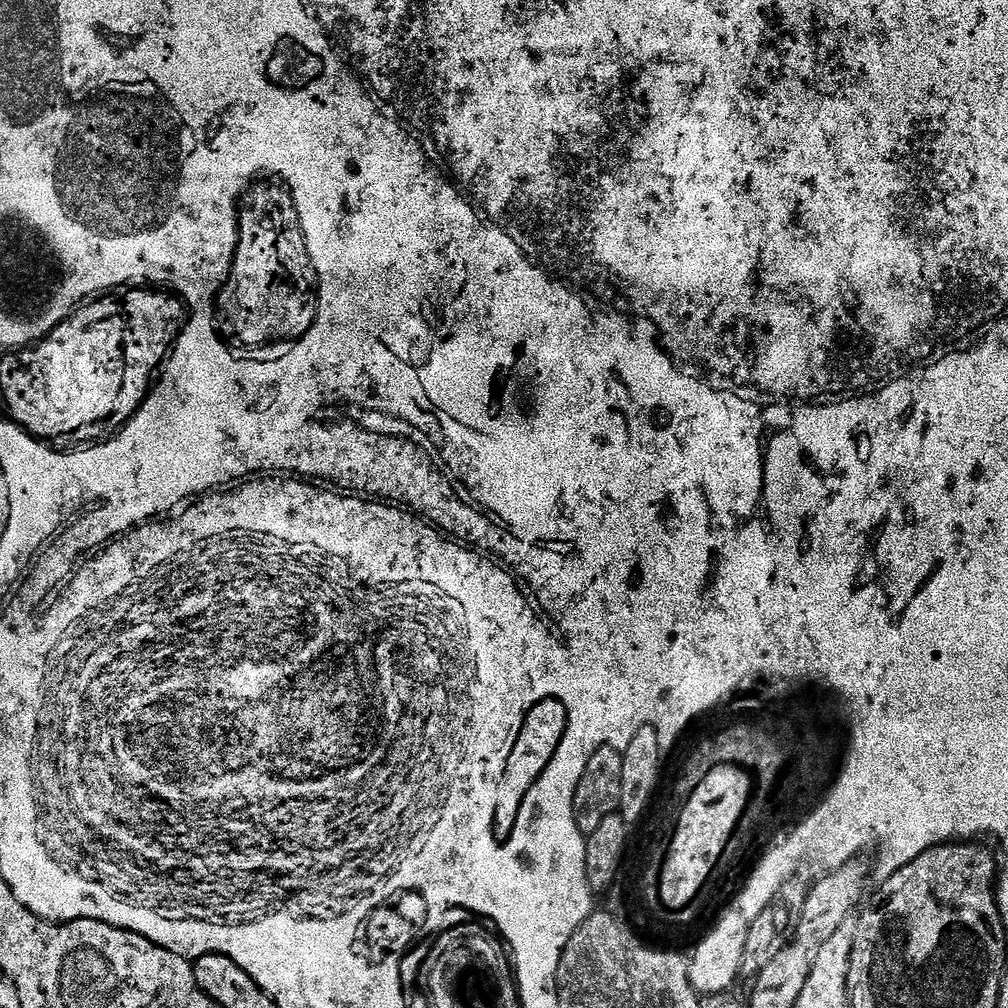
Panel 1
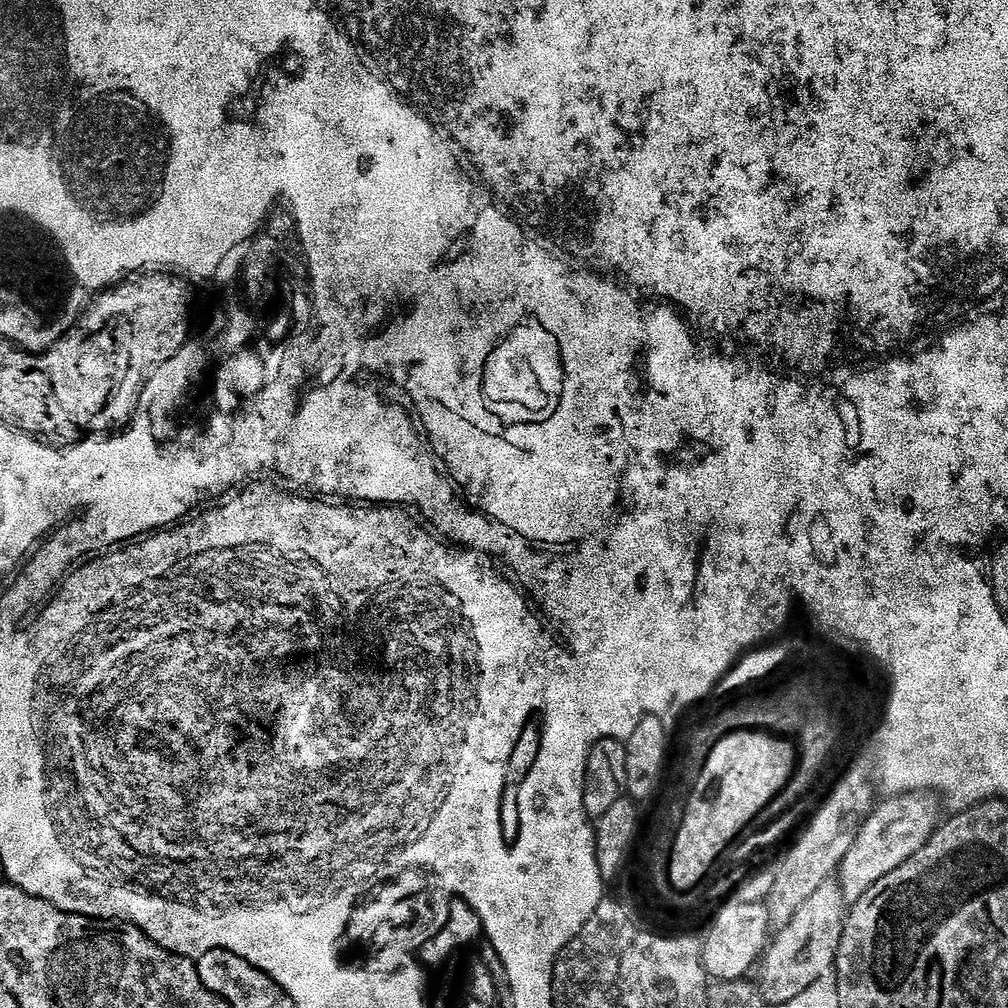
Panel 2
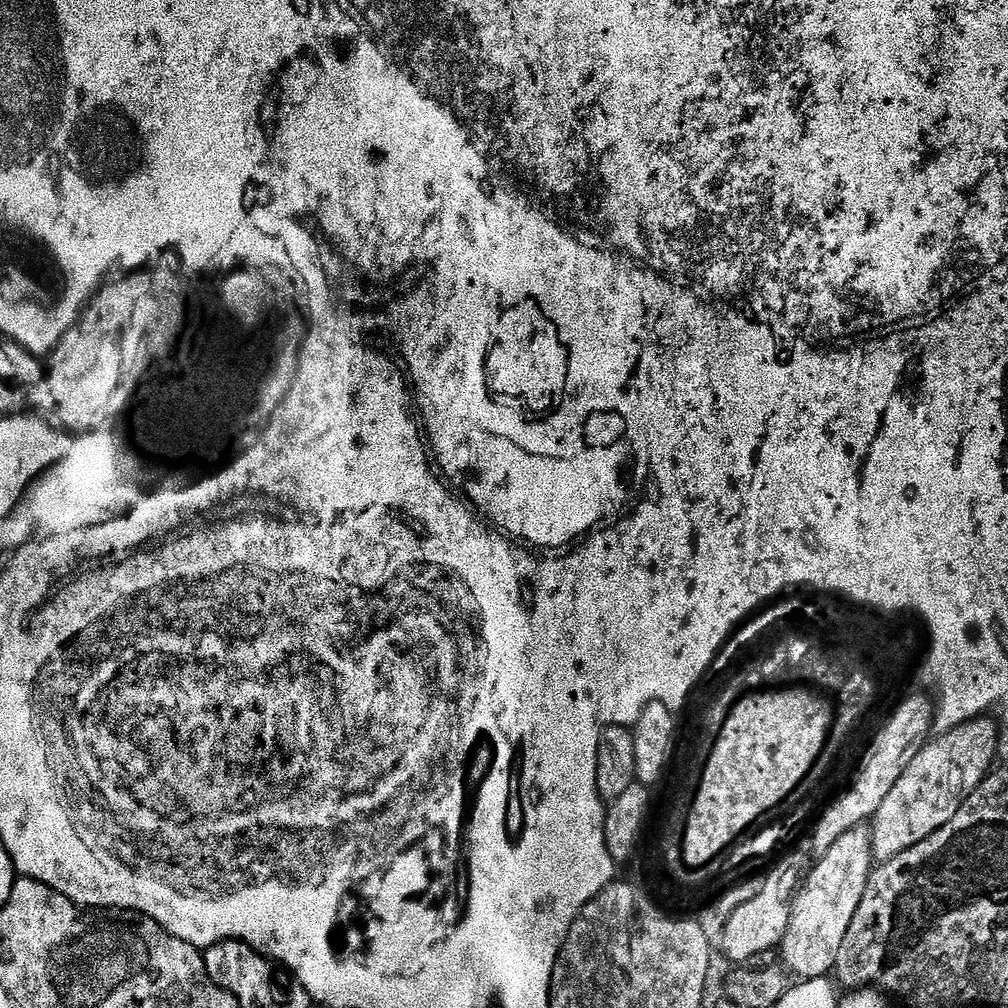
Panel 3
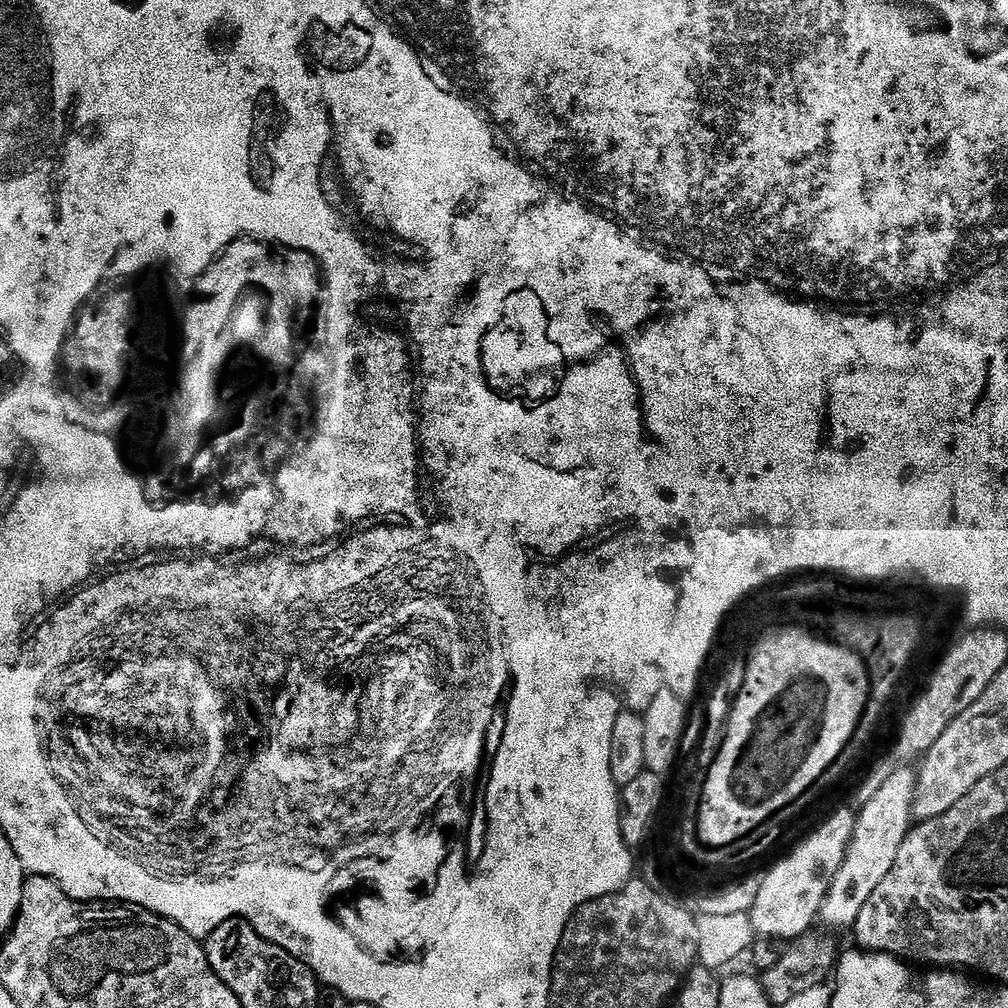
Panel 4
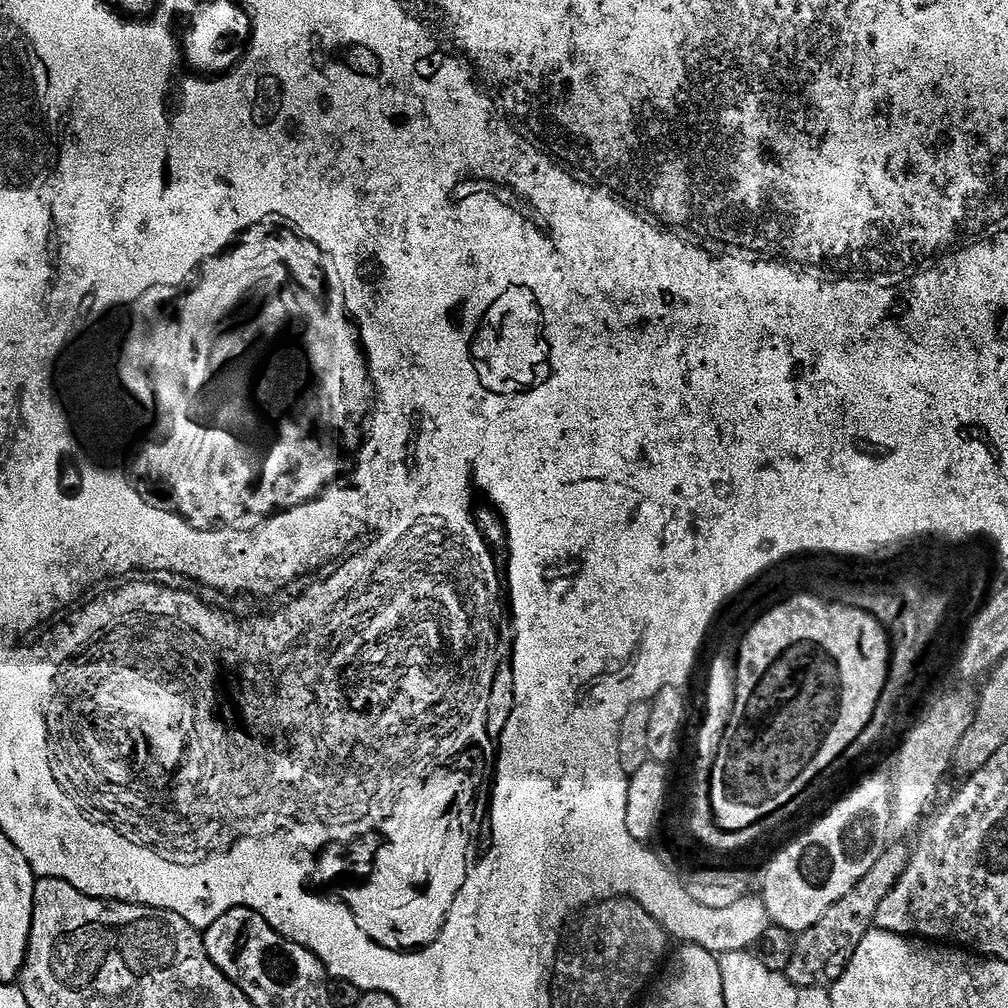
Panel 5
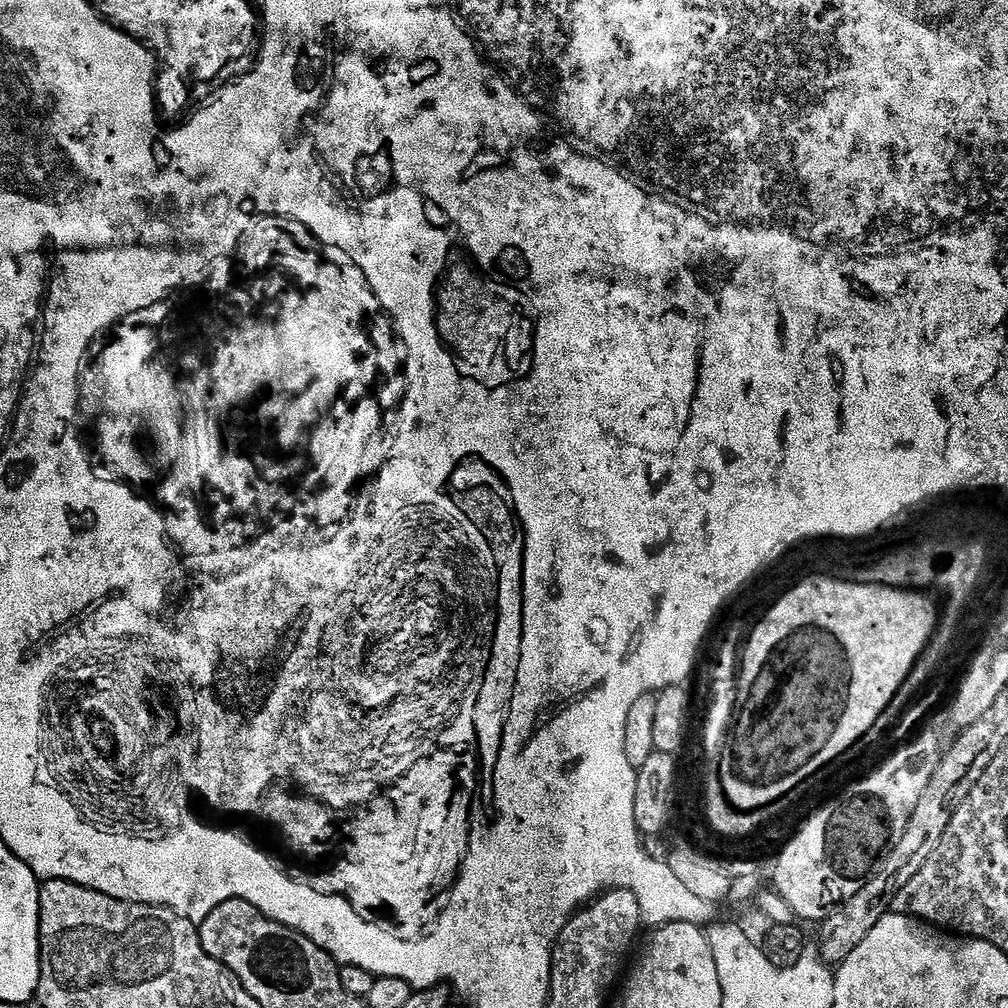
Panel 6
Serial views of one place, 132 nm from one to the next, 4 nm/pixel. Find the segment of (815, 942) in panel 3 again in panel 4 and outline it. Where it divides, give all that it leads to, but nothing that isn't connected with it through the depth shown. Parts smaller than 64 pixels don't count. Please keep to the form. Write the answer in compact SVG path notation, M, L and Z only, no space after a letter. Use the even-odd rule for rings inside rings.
M904 764L898 767L900 768L888 772L881 789L861 809L843 864L823 900L819 917L821 922L832 928L851 929L855 925L862 906L866 904L875 887L889 874L902 842L911 831L917 771Z

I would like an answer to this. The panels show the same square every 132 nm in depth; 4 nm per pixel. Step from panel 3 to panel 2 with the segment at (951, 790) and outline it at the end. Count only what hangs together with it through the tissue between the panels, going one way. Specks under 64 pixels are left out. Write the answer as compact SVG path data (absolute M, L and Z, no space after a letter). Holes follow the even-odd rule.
M924 790L893 794L881 799L873 807L872 813L865 820L865 828L854 838L854 846L850 846L850 854L846 854L840 863L838 881L845 905L851 906L878 882L890 870L898 870L902 862L906 862L922 846L926 846L928 839L936 833L941 823L940 808L936 805L935 795Z

